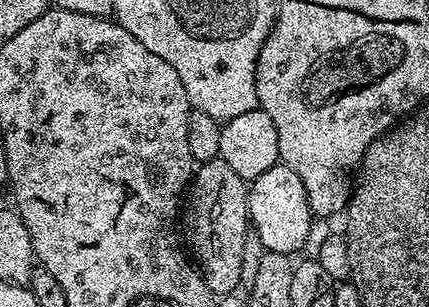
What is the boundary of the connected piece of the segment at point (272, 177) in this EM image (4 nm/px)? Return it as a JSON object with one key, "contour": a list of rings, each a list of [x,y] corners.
{"contour":[[[283,163],[274,164],[265,174],[250,181],[247,193],[247,215],[250,227],[261,238],[268,252],[295,254],[303,247],[312,222],[311,207],[301,186],[301,178]]]}

